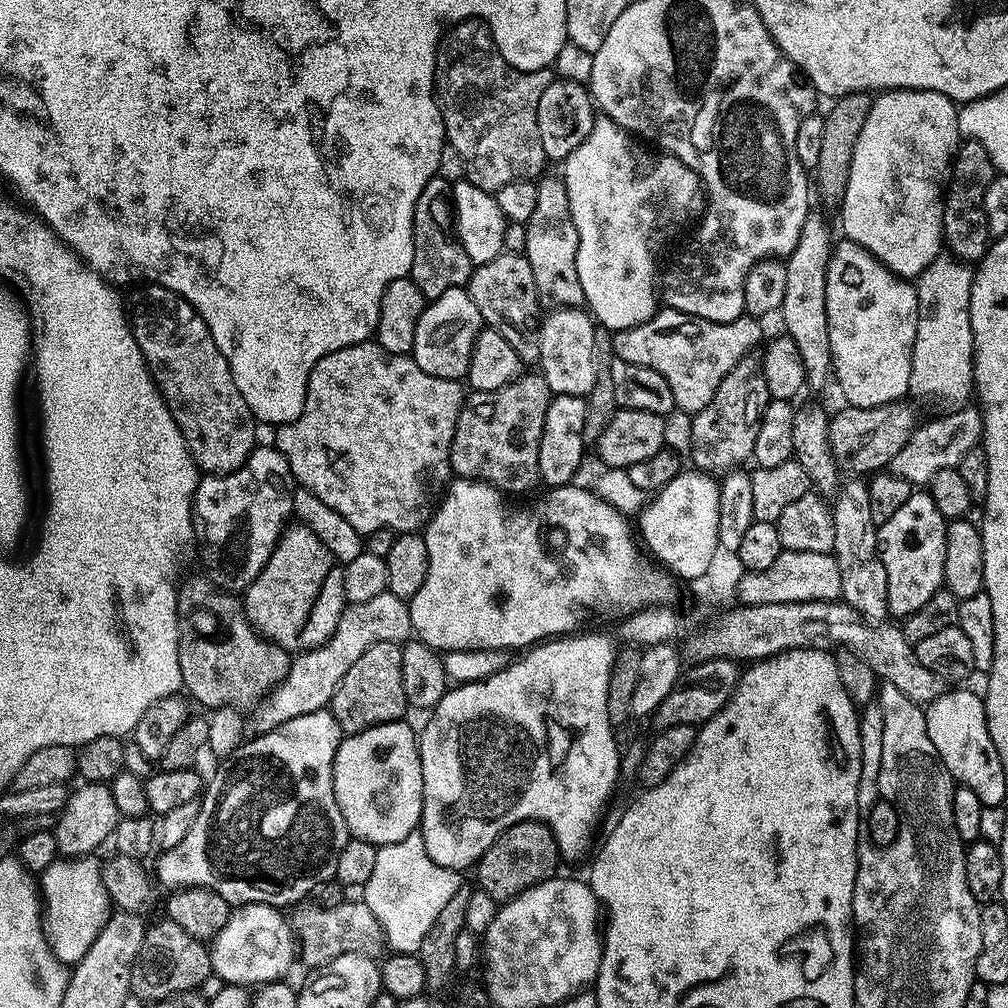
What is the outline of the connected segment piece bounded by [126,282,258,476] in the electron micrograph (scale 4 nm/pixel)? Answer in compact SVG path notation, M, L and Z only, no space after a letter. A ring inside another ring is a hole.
M144 282L132 290L132 297L127 297L126 300L126 311L134 342L138 342L138 350L142 350L148 373L159 388L164 404L170 410L197 469L214 476L225 476L228 472L238 470L253 448L257 447L258 424L250 406L246 406L246 398L242 398L238 386L234 386L234 374L230 374L230 366L226 358L222 358L222 350L218 350L206 322L197 314L190 301L183 300L177 292L172 292L161 284Z

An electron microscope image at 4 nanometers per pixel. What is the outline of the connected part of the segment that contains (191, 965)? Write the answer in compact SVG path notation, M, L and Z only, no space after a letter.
M161 918L157 924L149 923L144 930L142 938L142 950L138 950L138 958L132 964L130 974L131 995L145 1002L161 1000L167 996L173 996L179 992L194 992L201 986L207 985L208 977L213 975L212 958L205 941L196 940L182 926L178 926L173 920Z

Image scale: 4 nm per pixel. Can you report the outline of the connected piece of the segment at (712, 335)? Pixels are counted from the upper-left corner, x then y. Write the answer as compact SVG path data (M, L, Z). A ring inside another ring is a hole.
M664 308L646 322L615 333L612 347L615 359L658 370L658 374L670 382L670 394L674 394L676 408L695 414L714 398L714 390L722 386L722 378L747 357L744 355L756 343L761 343L760 324L757 317L747 314L734 318L734 322L710 322L673 308Z

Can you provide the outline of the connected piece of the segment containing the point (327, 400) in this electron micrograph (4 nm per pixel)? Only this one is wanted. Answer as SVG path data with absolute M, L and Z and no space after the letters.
M375 342L346 346L342 350L334 350L330 354L320 357L320 361L308 375L308 389L302 414L298 414L298 418L294 418L292 424L281 424L275 429L274 446L286 458L292 471L293 481L299 487L318 494L318 498L322 498L322 502L326 502L326 506L330 506L330 510L338 510L338 514L342 514L342 518L346 518L346 522L350 522L350 526L354 526L354 530L358 530L362 534L383 528L390 528L397 534L415 532L423 529L431 520L432 513L436 511L438 501L453 475L450 450L456 423L460 417L460 409L463 408L465 399L466 392L461 381L434 378L434 374L426 374L426 370L422 370L422 366L418 366L411 355L399 356L393 352L387 352L385 348Z

